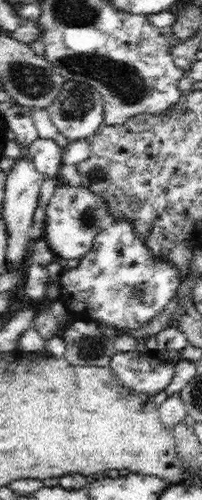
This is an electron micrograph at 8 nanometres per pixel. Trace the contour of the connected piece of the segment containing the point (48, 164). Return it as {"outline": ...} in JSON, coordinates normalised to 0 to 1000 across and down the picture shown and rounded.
{"outline":[[[188,276],[139,290],[158,328],[228,354],[292,346],[312,330],[312,296],[257,278]]]}

